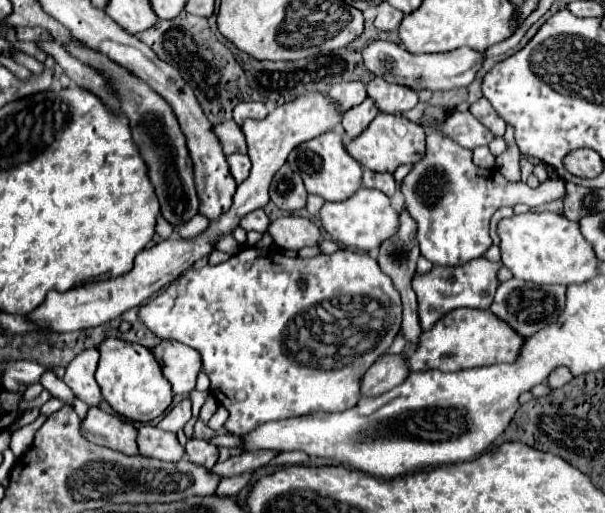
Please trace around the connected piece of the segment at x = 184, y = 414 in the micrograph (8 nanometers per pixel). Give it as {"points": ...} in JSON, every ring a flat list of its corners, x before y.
{"points":[[184,397,180,403,176,403,172,407,172,411,158,423,160,429,164,431,172,431,176,433,178,429,182,429,186,425,186,421,192,417,192,409,190,409,190,399]]}

